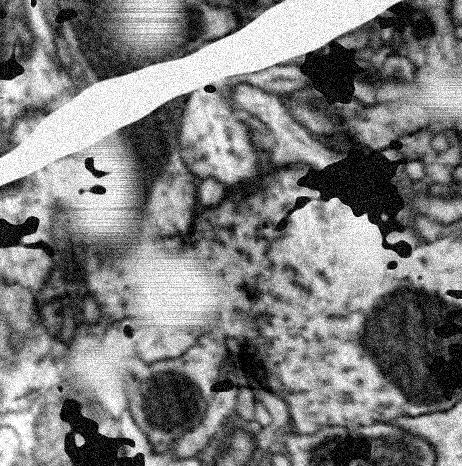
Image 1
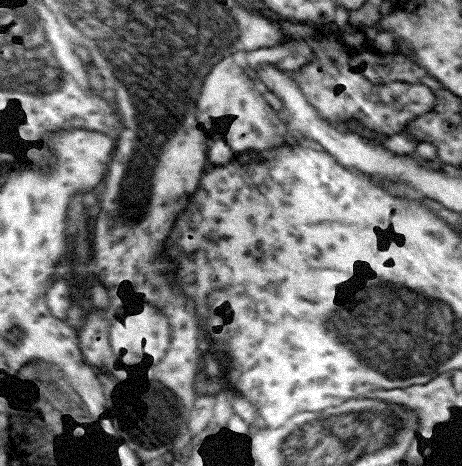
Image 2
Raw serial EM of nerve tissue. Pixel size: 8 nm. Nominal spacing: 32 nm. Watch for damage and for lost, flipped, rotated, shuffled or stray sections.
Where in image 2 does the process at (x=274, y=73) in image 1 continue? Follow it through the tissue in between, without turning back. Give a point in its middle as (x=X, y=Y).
(x=294, y=56)

